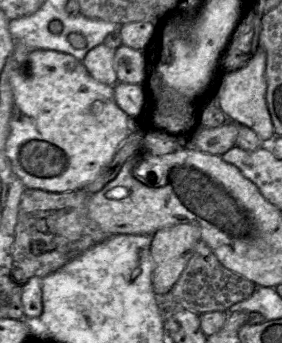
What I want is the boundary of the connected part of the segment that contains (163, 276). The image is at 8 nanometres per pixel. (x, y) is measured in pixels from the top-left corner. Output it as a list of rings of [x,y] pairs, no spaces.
[[[188,223],[165,227],[152,234],[152,283],[157,296],[170,294],[200,241],[199,230]]]

